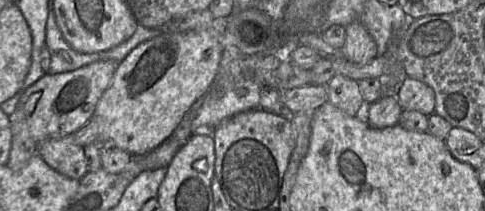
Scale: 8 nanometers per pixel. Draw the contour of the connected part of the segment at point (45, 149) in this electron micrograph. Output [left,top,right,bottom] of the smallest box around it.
[37,136,88,180]

